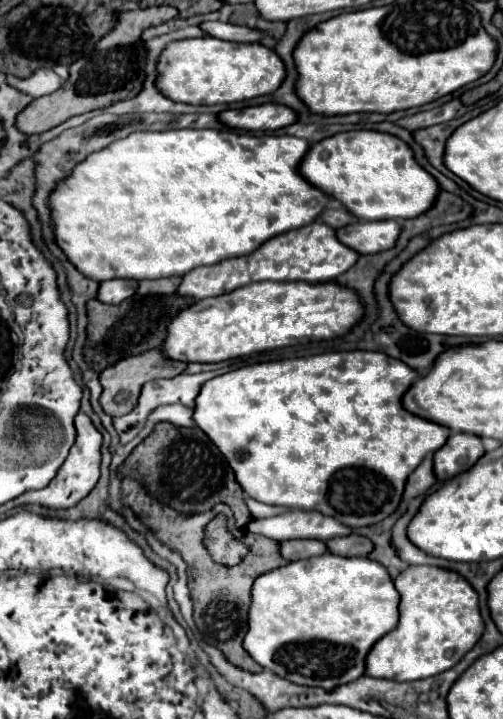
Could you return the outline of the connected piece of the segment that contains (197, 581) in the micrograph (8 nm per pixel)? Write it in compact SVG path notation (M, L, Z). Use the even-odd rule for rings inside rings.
M140 495L140 499L136 499L134 511L146 525L152 527L152 531L158 535L158 539L164 541L166 545L170 545L174 551L178 551L184 557L184 561L188 563L188 567L192 569L192 575L190 575L194 579L192 597L196 601L194 621L196 621L200 633L204 635L204 641L222 649L224 655L228 657L228 661L232 661L240 669L250 671L250 673L262 671L262 667L258 669L258 663L254 663L254 659L250 659L250 655L242 647L242 639L248 631L250 589L252 589L254 579L270 569L276 569L276 567L282 567L288 563L282 559L282 555L278 551L278 541L260 537L256 547L238 563L238 567L226 567L226 565L214 563L208 549L204 547L204 529L216 517L218 509L188 515L188 513L180 513L174 509L154 511L154 507L156 507L156 501L152 497Z

